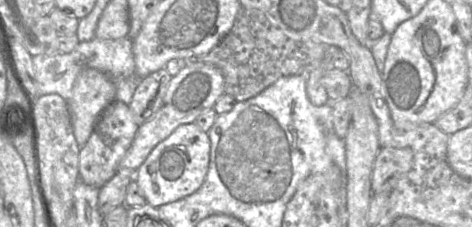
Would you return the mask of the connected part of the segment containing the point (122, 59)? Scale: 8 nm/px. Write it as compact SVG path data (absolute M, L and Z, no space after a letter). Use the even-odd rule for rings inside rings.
M127 36L115 40L100 40L80 42L70 53L33 56L36 91L39 95L58 94L69 100L78 75L86 68L94 68L110 76L116 85L115 98L127 105L130 104L141 79L135 76L135 60L132 40Z

